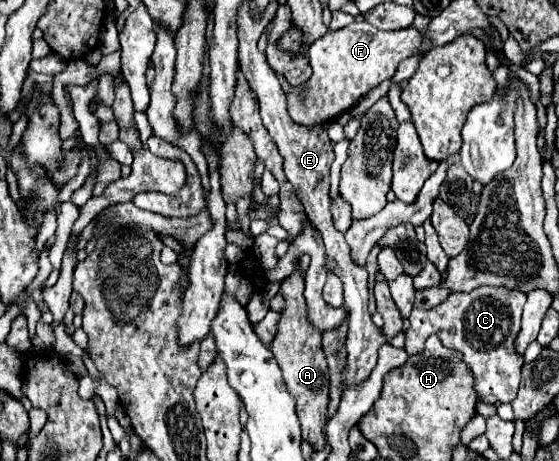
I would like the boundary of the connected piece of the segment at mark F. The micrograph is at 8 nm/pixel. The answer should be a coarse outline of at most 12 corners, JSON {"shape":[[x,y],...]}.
{"shape":[[368,22],[308,48],[312,76],[288,92],[294,122],[346,112],[414,56],[416,28]]}

